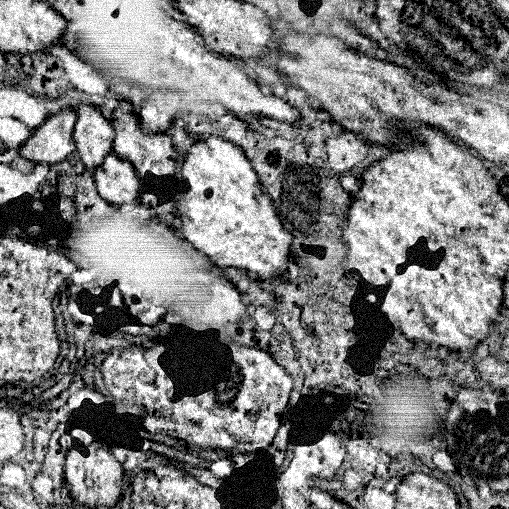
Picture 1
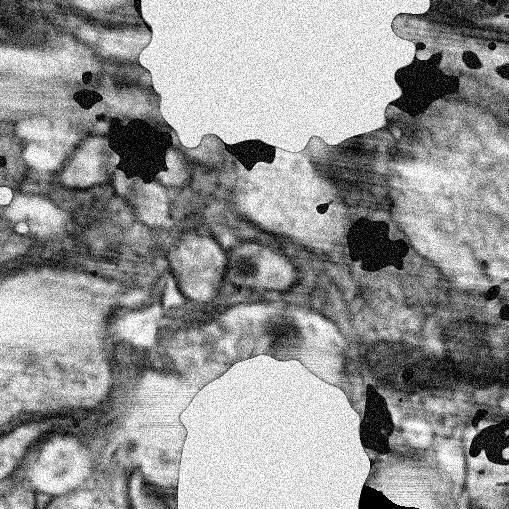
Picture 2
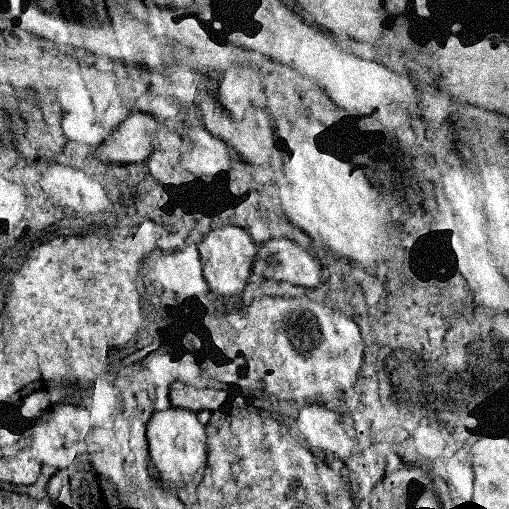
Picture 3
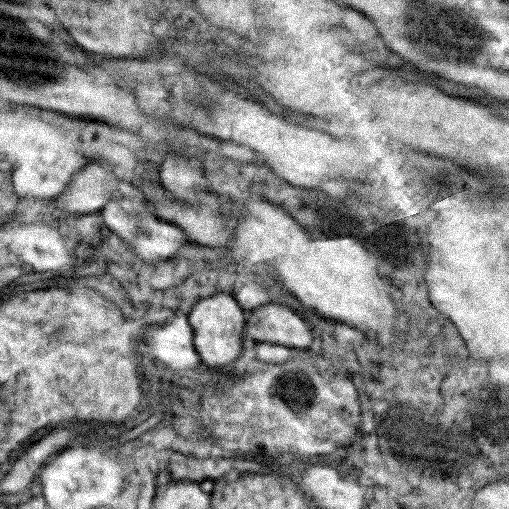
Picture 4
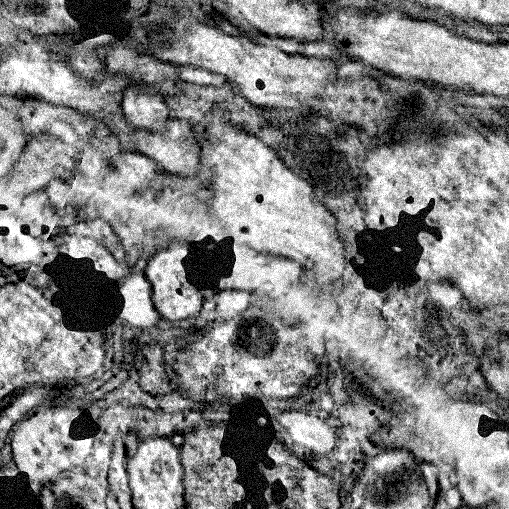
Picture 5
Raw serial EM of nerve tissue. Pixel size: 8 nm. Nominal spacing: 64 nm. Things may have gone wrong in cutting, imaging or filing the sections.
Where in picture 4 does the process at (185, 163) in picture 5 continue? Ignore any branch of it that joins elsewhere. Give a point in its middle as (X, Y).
(203, 221)

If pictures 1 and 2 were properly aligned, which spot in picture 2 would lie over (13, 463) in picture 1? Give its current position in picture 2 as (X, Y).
(75, 491)

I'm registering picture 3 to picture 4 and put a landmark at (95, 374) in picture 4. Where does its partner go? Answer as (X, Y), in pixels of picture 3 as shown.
(90, 333)

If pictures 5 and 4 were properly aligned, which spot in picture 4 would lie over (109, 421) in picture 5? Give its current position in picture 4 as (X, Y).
(141, 462)

